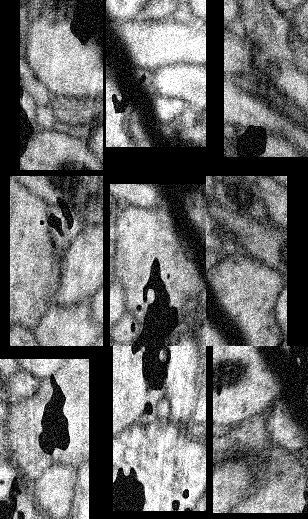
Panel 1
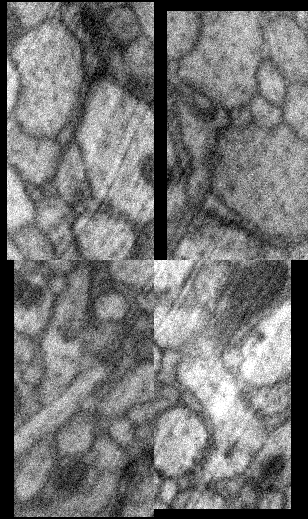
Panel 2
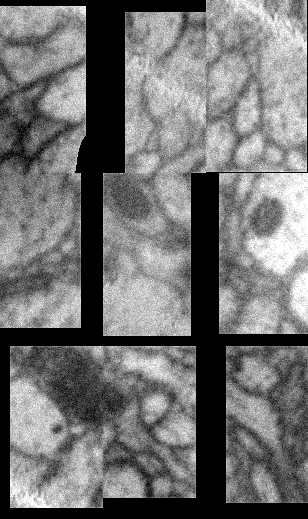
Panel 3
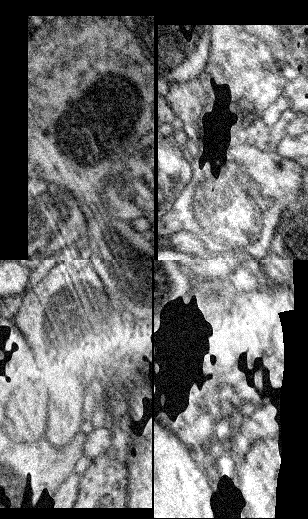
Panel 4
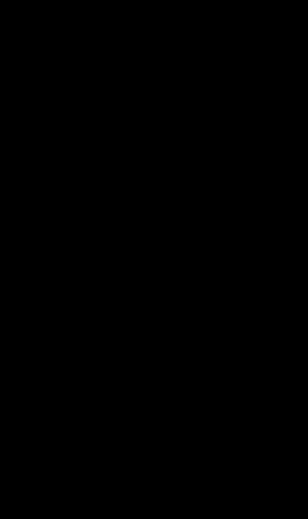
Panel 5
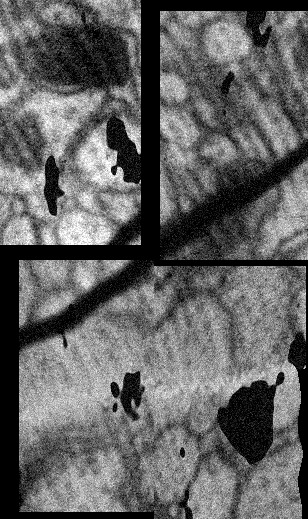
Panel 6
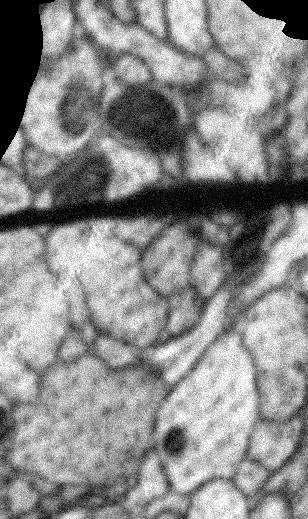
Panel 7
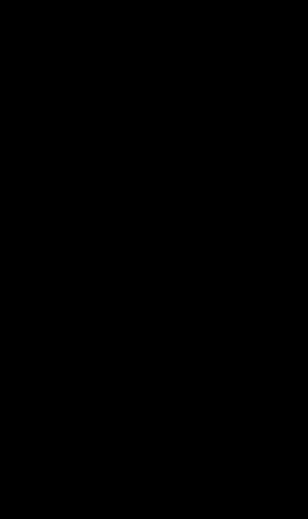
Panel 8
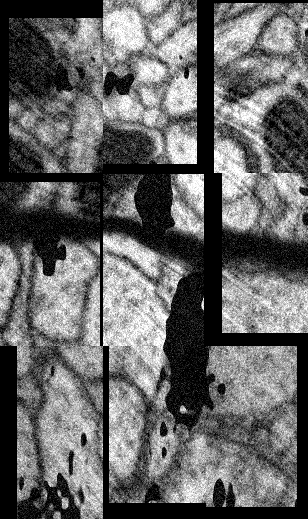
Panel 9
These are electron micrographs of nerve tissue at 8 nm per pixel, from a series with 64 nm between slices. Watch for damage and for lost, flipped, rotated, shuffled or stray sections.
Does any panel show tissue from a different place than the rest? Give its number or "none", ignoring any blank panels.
4

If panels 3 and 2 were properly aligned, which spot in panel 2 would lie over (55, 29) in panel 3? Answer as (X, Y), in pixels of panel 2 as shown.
(21, 122)

